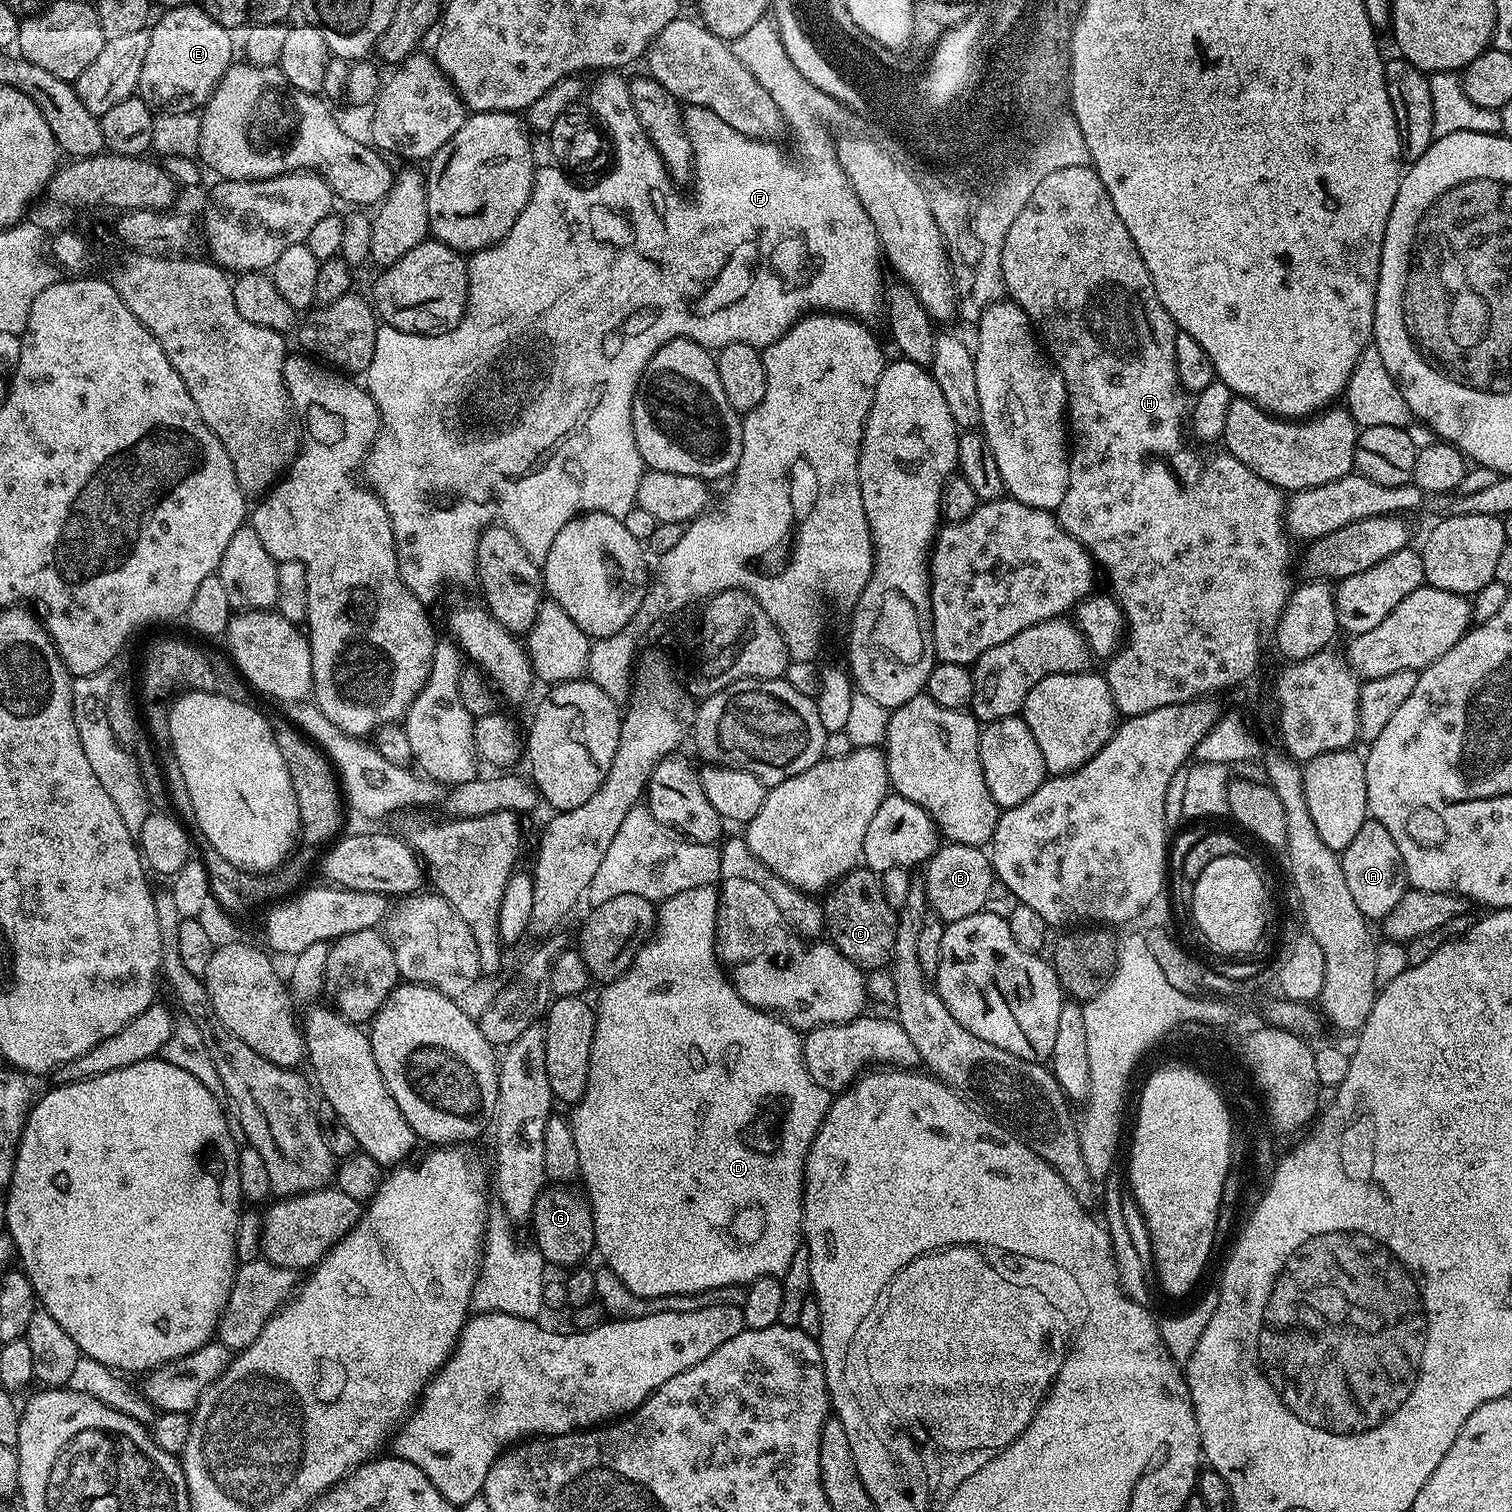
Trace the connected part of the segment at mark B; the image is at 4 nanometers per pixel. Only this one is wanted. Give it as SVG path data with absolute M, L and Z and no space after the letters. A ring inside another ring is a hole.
M945 843L928 859L923 872L922 883L924 892L928 895L929 909L937 912L944 919L945 925L958 922L958 918L970 918L970 914L984 911L986 893L990 890L994 873L989 853L983 847Z

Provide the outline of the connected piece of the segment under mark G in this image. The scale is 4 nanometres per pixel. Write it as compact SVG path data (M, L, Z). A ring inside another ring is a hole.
M556 1182L545 1187L534 1202L530 1213L534 1246L539 1250L549 1265L557 1264L563 1270L585 1263L588 1255L593 1255L596 1247L592 1205L587 1195L579 1187L571 1188L568 1182Z

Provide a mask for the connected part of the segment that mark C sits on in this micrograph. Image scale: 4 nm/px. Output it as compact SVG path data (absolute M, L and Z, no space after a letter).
M866 866L852 869L831 887L825 895L823 906L827 937L844 957L863 972L879 971L889 965L897 913L886 902L877 873Z

